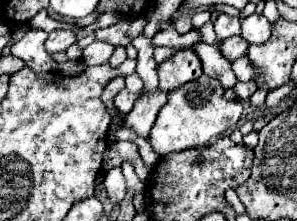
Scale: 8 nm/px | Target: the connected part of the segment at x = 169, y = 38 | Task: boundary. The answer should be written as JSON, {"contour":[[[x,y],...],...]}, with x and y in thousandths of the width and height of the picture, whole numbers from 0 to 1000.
{"contour":[[[562,127],[556,145],[529,145],[515,172],[508,172],[508,199],[529,217],[529,208],[569,208],[569,217],[589,217],[589,226],[616,226],[616,217],[643,217],[643,199],[670,190],[677,163],[663,136],[643,136],[630,154],[596,154],[582,127]]]}

